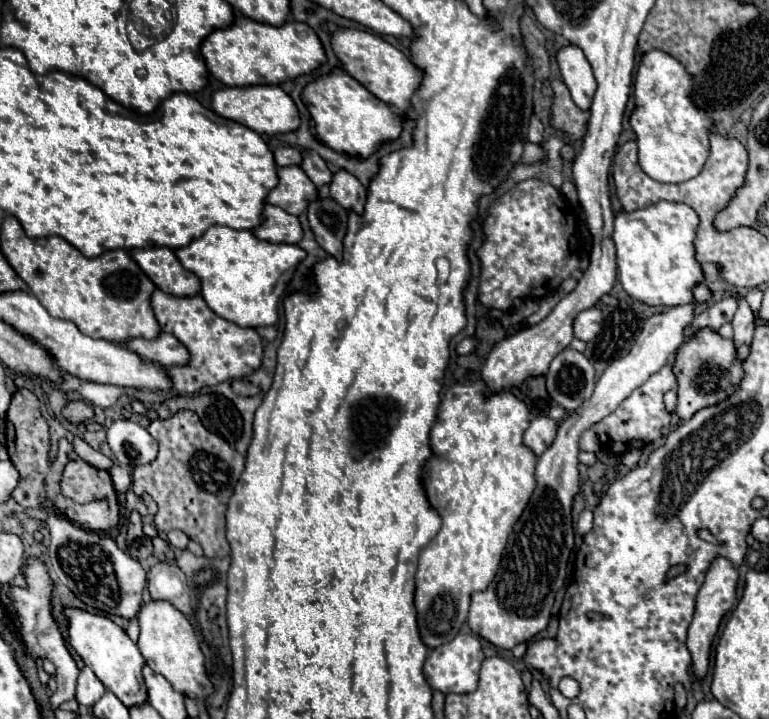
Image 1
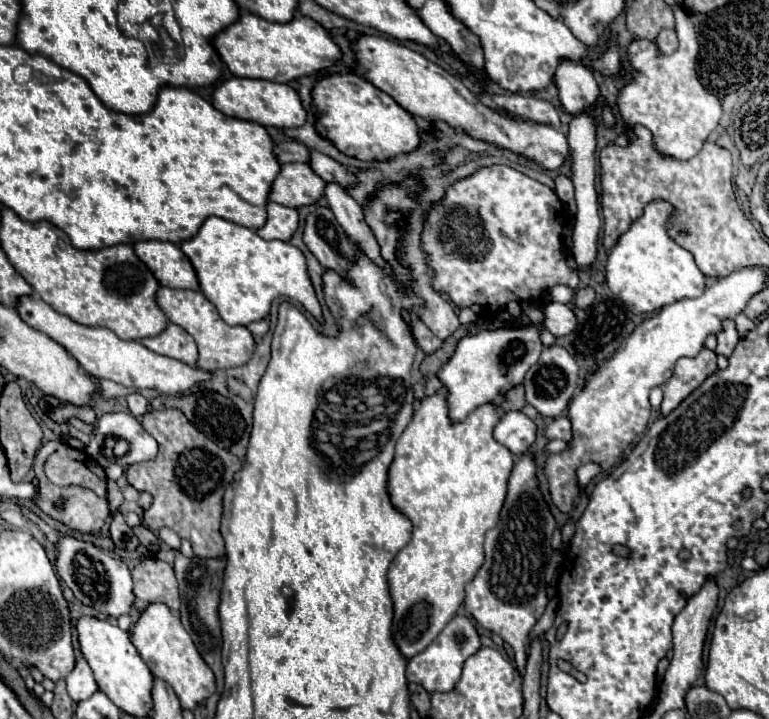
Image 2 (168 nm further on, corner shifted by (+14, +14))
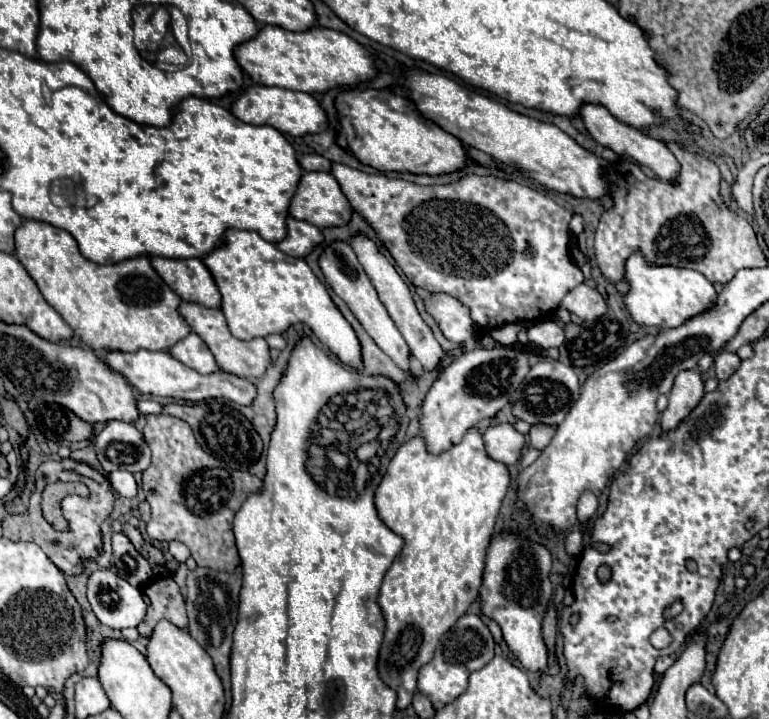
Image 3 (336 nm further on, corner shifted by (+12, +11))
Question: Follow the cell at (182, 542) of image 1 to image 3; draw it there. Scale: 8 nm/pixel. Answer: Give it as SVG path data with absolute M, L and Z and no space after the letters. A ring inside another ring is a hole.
M169 541L169 553L177 559L177 561L185 561L191 553L189 549L181 543L181 541Z

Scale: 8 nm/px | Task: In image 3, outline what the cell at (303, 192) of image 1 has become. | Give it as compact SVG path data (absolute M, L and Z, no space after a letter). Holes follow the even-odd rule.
M311 171L301 177L291 199L289 215L301 221L309 221L315 227L331 227L347 223L351 205L331 173Z

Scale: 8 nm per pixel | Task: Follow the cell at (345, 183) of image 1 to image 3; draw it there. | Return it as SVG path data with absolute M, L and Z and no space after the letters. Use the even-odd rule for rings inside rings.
M359 233L359 235L351 237L349 243L351 243L351 247L355 249L355 255L357 255L359 263L363 265L367 277L371 279L373 287L377 289L381 303L385 305L385 309L389 311L389 315L391 315L393 323L397 325L399 333L401 333L403 339L407 341L407 345L409 345L409 349L411 349L411 353L413 353L413 357L421 363L421 367L423 367L425 371L433 371L433 369L439 365L439 361L441 361L441 357L445 355L445 351L441 349L441 345L439 345L437 339L433 337L433 333L431 333L431 329L427 327L427 323L421 319L421 315L419 315L419 311L417 311L417 307L415 307L415 303L413 303L413 297L411 297L411 291L409 291L409 287L407 287L407 283L401 279L401 275L399 275L397 269L391 265L391 261L379 251L379 247L375 245L375 241L369 239L365 233Z

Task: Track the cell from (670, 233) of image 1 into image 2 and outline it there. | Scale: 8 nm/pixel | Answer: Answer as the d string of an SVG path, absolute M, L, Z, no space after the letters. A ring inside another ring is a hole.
M663 200L651 202L643 216L619 238L617 246L607 258L609 288L635 314L649 314L681 298L701 296L705 292L705 276L697 268L693 256L667 236L665 224L671 214L671 204Z

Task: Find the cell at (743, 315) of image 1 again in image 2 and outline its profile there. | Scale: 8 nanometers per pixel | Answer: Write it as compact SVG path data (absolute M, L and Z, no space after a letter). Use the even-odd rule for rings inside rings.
M725 320L723 322L723 332L717 334L717 350L715 354L723 354L723 356L731 356L735 346L739 342L739 334L735 330L735 322L733 320Z

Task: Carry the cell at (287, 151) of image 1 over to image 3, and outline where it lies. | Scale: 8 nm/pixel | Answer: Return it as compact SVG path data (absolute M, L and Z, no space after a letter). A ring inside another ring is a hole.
M311 153L311 155L301 155L299 157L299 165L301 165L303 171L329 171L331 161L327 161L321 155Z

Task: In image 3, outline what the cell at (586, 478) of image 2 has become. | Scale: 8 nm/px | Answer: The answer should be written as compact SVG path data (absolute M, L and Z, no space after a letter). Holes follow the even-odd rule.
M585 491L579 499L579 505L577 505L577 513L579 513L579 521L591 521L595 511L597 511L599 503L597 503L597 497L591 493L591 491Z

